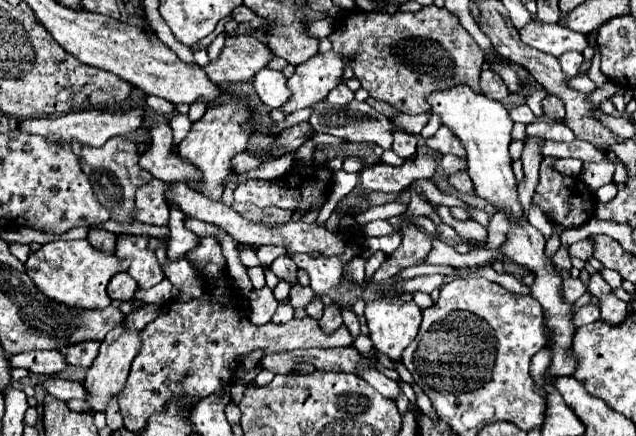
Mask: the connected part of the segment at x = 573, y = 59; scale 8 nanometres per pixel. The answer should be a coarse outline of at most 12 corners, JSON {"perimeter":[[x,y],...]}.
{"perimeter":[[562,53],[558,57],[564,73],[576,77],[584,57],[580,53]]}

